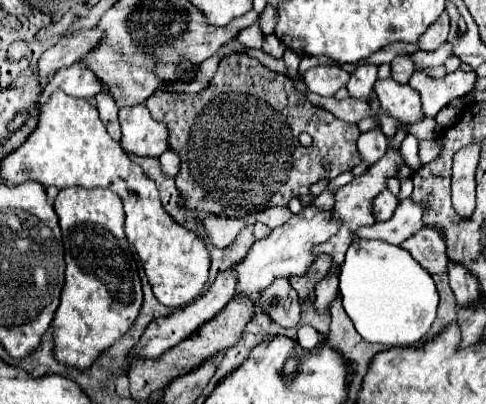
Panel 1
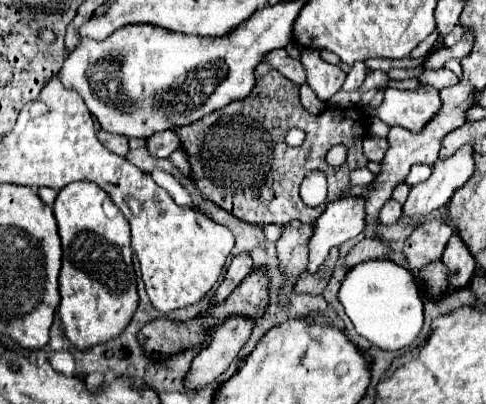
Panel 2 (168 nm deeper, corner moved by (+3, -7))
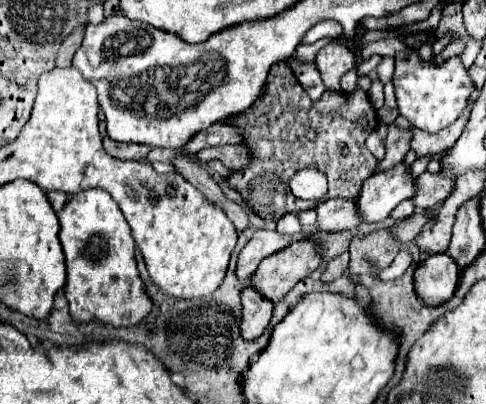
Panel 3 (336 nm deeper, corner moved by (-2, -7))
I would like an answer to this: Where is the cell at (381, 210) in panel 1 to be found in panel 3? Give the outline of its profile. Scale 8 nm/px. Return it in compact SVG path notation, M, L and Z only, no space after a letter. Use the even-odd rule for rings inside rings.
M412 200L400 202L400 204L390 212L390 216L392 216L394 220L404 220L404 218L408 218L408 216L412 216L412 214L414 214L414 202L412 202Z

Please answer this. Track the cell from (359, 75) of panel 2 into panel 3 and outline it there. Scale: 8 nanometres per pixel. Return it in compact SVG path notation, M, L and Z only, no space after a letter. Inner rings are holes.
M352 68L348 74L344 74L344 76L340 78L340 88L342 88L342 92L352 92L352 88L358 86L356 80L358 80L358 74L356 74L356 70Z

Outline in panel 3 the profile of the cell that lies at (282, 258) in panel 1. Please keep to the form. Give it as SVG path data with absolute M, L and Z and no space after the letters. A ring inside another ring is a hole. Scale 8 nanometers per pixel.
M398 162L390 170L372 174L368 180L364 180L358 196L358 208L364 216L364 222L380 222L388 218L392 208L414 194L416 176L410 174L408 162Z

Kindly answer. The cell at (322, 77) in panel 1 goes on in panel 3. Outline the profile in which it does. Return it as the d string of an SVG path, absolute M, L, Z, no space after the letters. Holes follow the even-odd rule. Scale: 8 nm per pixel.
M338 42L326 44L316 54L316 66L318 66L328 90L340 90L340 84L338 84L340 76L350 72L350 68L354 64L356 64L356 56L352 54L352 50Z

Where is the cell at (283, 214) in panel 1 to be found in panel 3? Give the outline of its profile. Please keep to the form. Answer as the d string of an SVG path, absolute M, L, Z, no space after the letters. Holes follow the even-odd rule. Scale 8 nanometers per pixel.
M336 198L326 200L316 206L318 212L318 230L352 230L362 222L362 216L356 206L356 198Z

